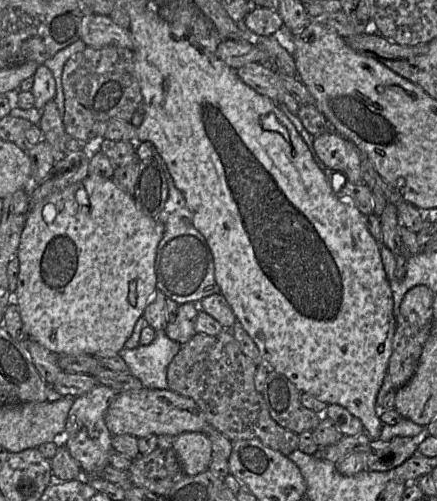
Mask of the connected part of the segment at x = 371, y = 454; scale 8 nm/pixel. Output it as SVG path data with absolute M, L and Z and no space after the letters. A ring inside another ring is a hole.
M394 437L388 441L372 440L366 454L370 471L388 471L404 463L417 452L419 438Z

